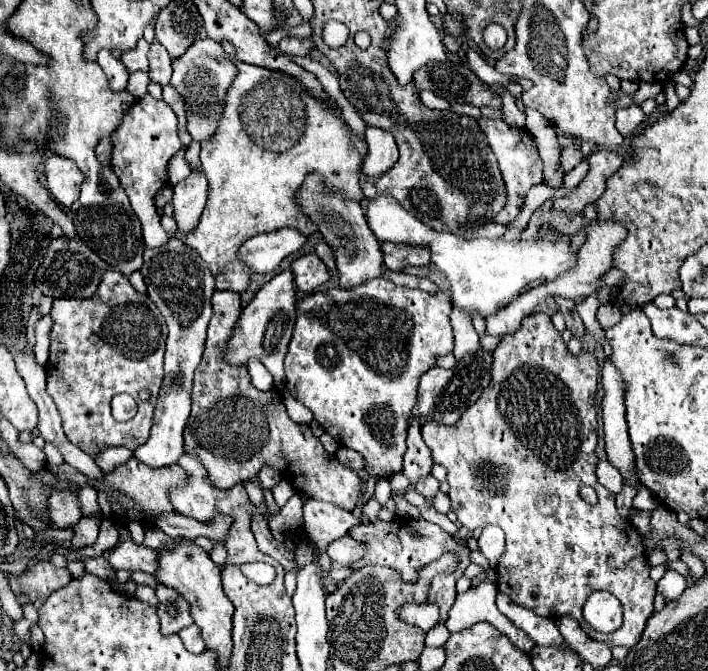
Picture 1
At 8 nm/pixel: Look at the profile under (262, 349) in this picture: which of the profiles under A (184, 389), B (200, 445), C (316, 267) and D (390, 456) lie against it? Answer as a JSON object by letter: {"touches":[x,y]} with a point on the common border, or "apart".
{"A":"apart","B":{"touches":[228,342]},"C":{"touches":[293,279]},"D":{"touches":[288,343]}}

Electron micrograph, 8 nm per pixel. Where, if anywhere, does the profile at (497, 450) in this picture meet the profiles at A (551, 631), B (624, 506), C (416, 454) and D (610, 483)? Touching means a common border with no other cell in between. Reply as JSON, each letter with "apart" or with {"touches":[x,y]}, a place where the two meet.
{"A":{"touches":[524,606]},"B":{"touches":[618,510]},"C":{"touches":[426,444]},"D":{"touches":[600,483]}}

